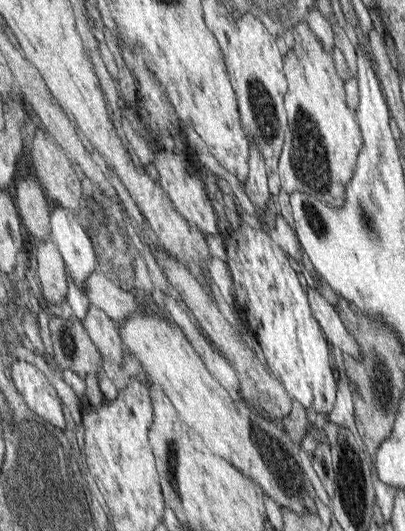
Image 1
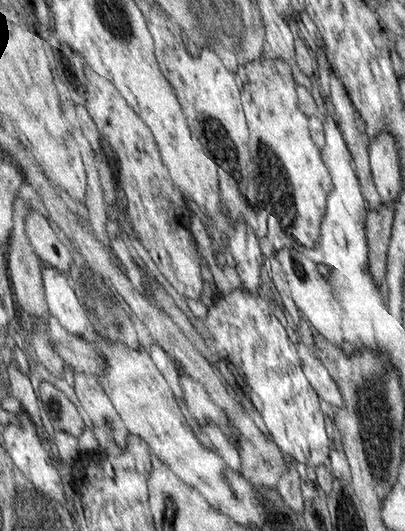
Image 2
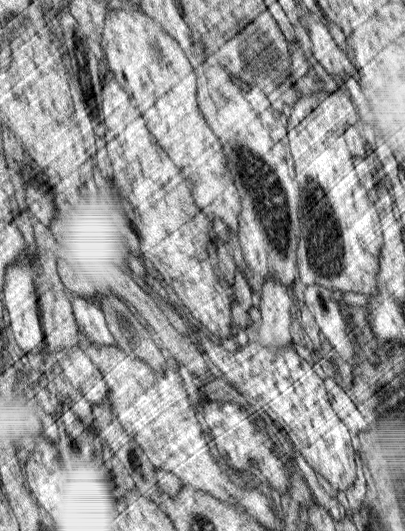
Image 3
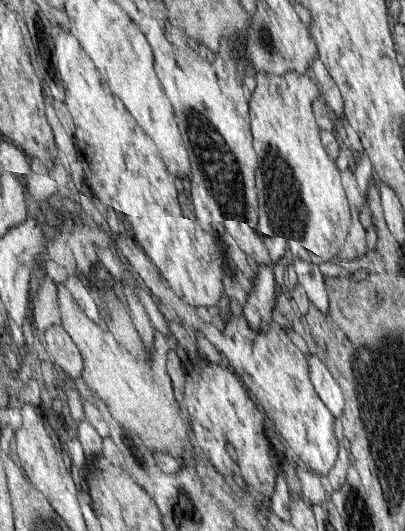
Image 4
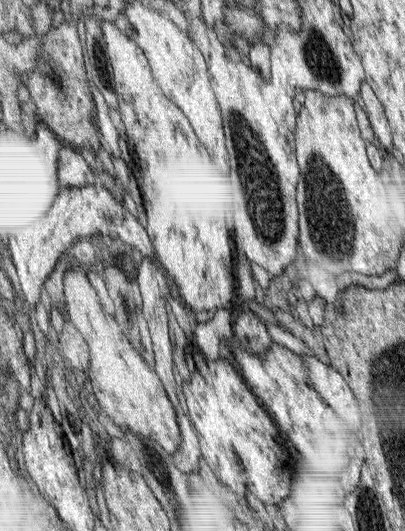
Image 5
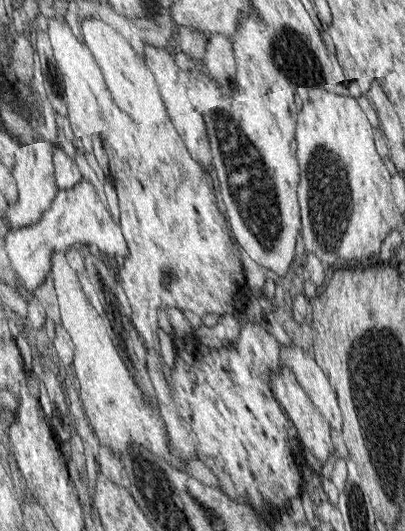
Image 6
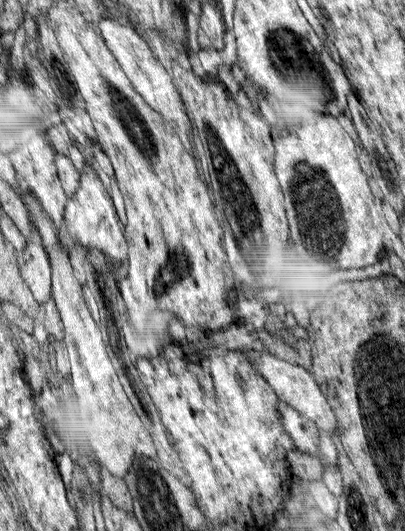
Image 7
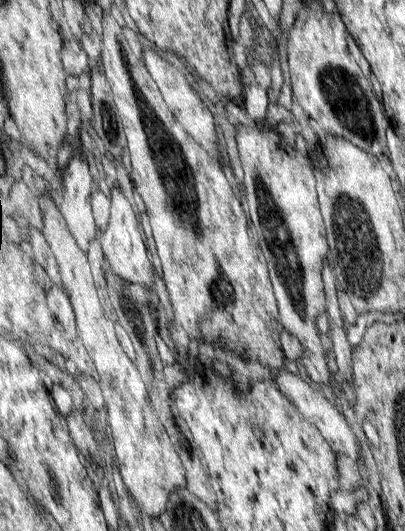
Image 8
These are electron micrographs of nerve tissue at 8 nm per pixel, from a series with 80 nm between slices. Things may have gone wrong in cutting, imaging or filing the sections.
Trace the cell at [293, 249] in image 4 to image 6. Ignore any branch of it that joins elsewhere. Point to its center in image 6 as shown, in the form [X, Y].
[348, 210]

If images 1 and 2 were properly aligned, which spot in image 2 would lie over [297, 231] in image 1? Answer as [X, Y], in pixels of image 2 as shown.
[280, 282]

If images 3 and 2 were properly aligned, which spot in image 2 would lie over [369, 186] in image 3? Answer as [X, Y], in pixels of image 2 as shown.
[332, 151]

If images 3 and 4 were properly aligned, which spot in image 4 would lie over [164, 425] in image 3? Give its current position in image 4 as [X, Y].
[147, 399]

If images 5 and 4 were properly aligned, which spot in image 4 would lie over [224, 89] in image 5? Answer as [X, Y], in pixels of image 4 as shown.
[174, 82]

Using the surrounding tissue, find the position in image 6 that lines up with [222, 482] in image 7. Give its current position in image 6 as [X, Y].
[249, 477]

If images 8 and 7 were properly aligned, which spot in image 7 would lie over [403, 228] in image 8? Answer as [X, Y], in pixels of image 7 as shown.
[375, 194]

